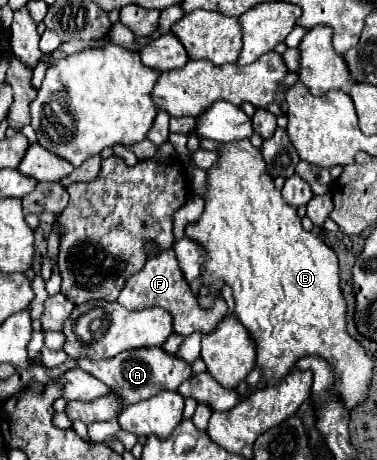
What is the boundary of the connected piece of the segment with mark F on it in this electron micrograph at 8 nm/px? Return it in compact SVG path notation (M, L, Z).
M164 250L152 258L148 258L148 264L134 274L122 288L118 302L126 308L126 310L144 310L144 308L152 308L152 306L160 306L166 312L170 312L172 316L172 326L174 326L174 334L180 336L190 336L194 332L202 332L202 334L210 334L212 330L216 330L218 322L228 314L226 302L222 298L216 300L216 304L208 310L198 306L196 294L190 290L188 282L184 280L180 268L178 268L178 260L174 250Z

